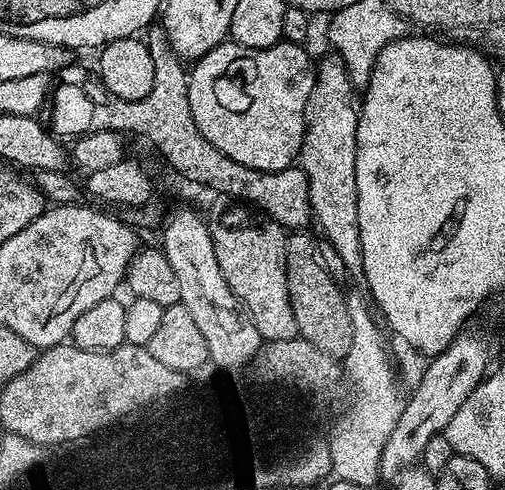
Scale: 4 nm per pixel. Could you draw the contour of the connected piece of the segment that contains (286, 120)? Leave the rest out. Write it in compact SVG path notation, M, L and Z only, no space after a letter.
M225 42L214 46L214 50L210 50L195 61L188 72L188 97L190 98L190 114L194 118L194 126L198 126L198 130L202 130L202 138L206 138L206 142L210 142L210 146L214 146L214 150L226 154L226 158L234 158L234 162L242 162L242 166L250 166L250 170L277 172L293 167L297 163L300 147L304 141L306 102L310 98L310 90L314 90L314 82L316 81L314 60L308 57L306 49L304 44L289 44L287 42L281 42L269 48L247 48L241 44Z

